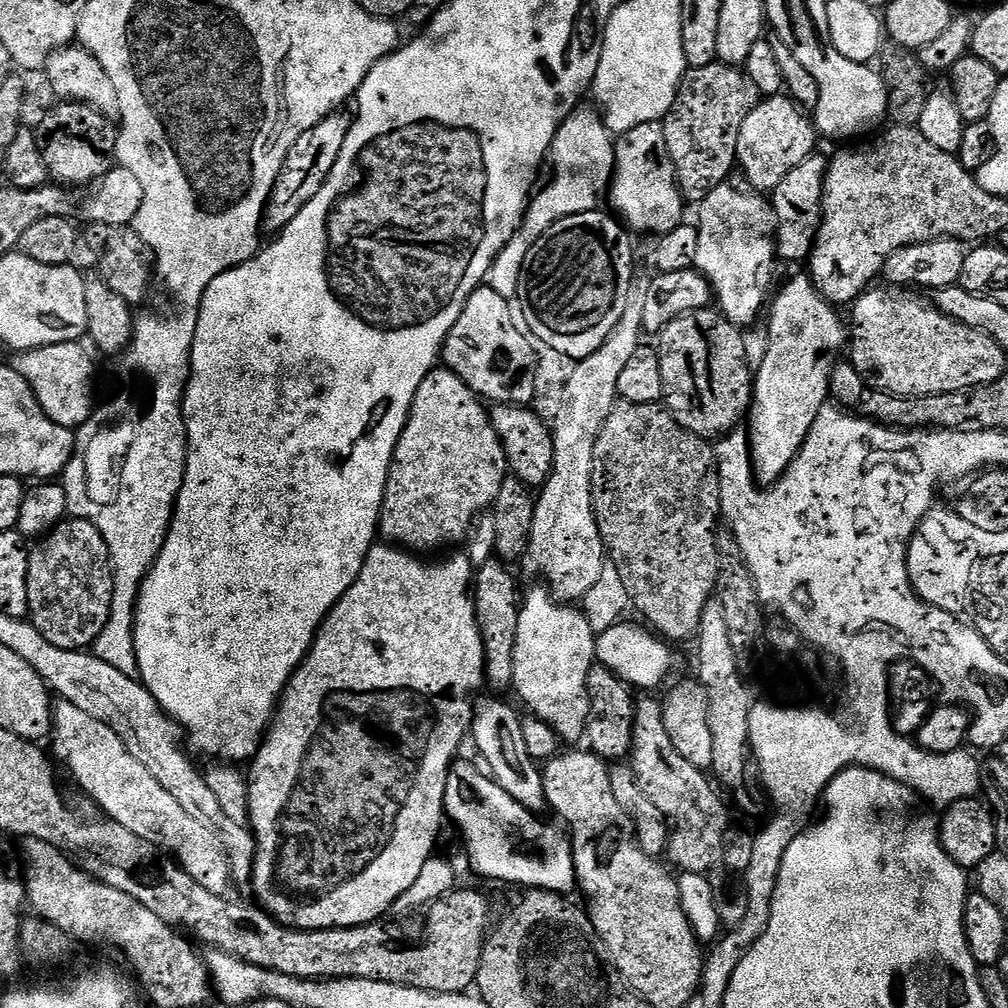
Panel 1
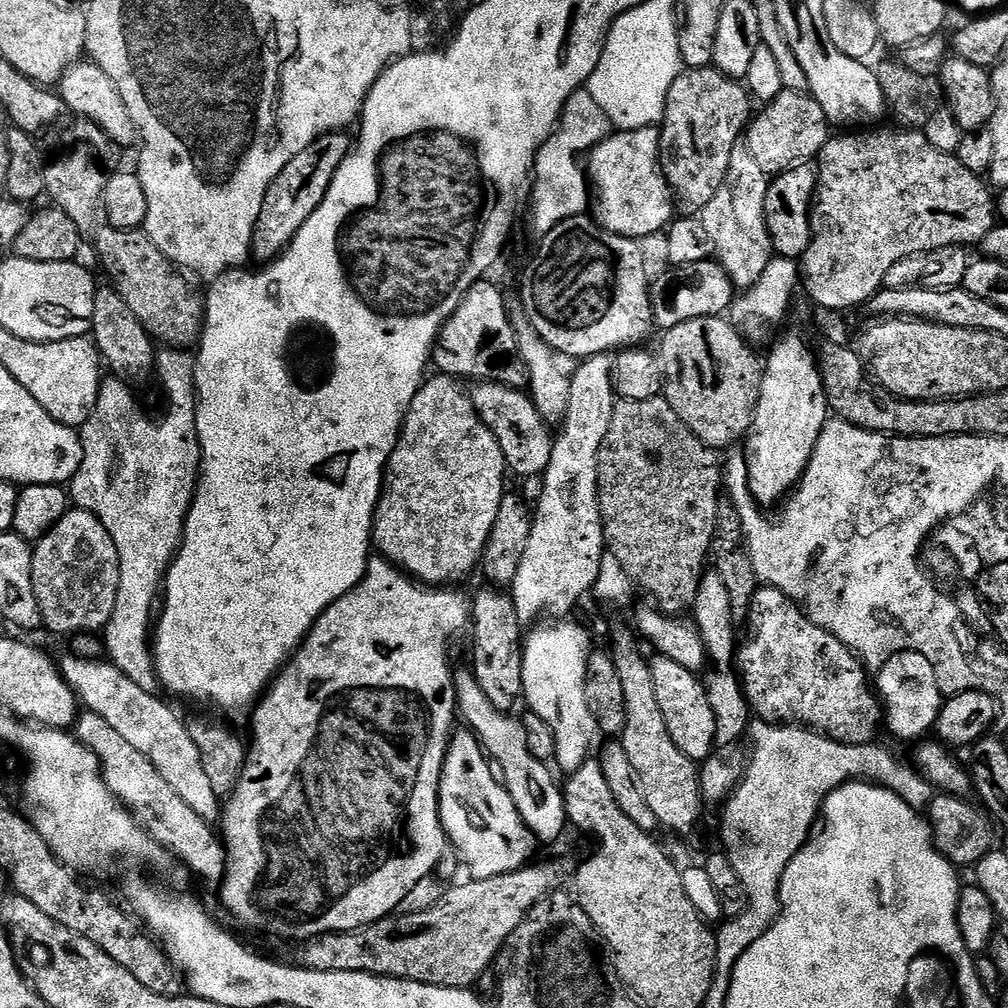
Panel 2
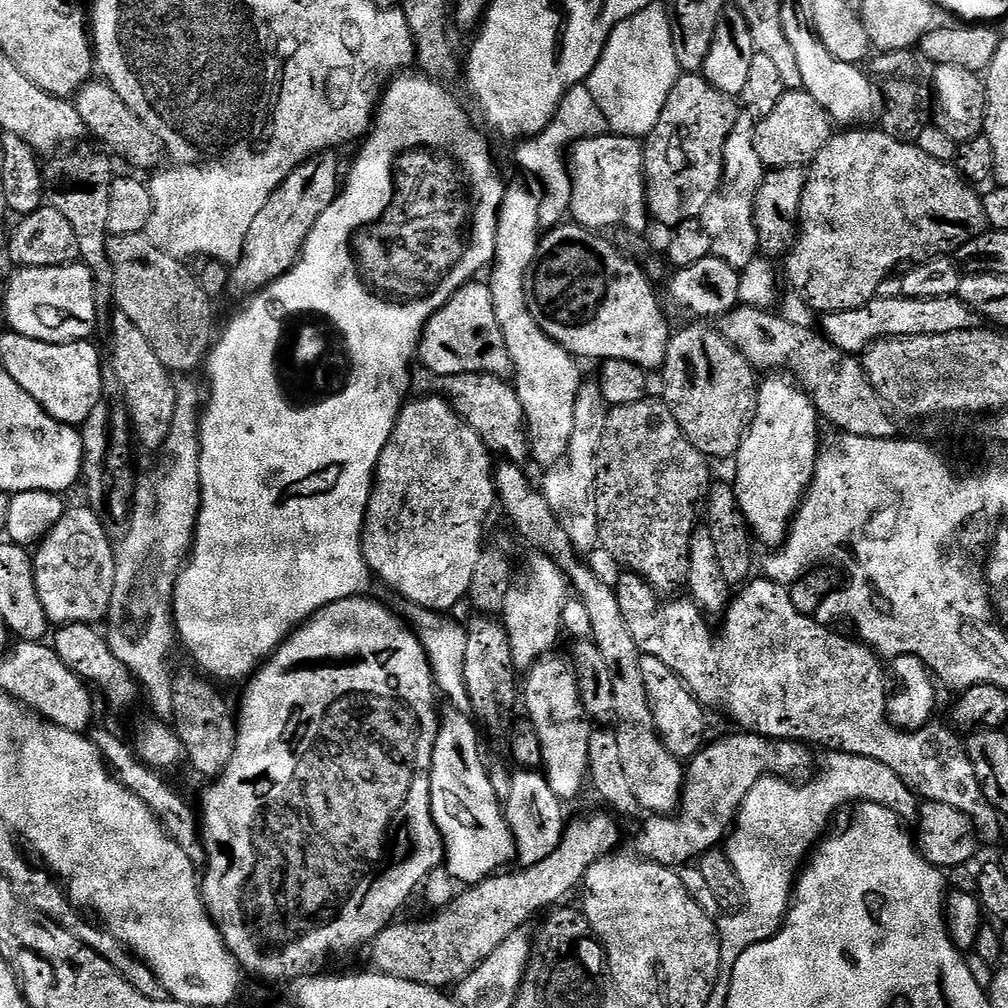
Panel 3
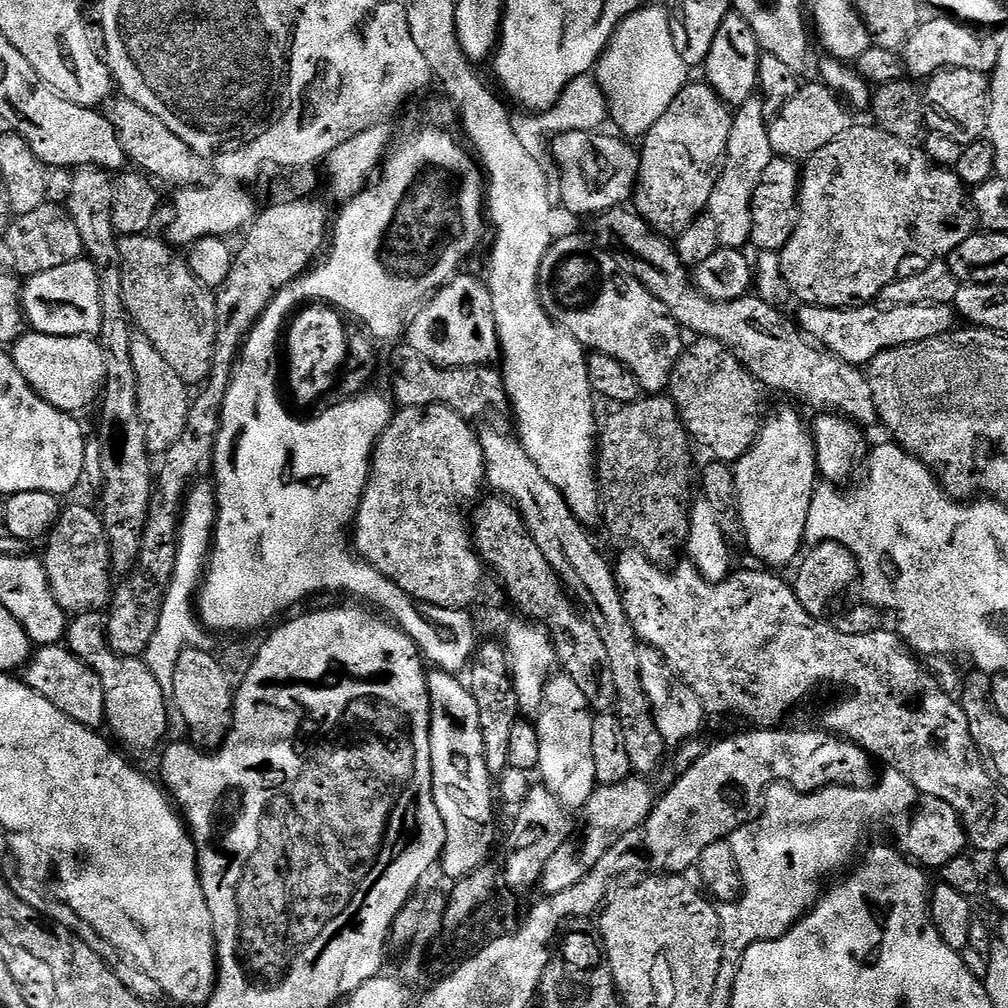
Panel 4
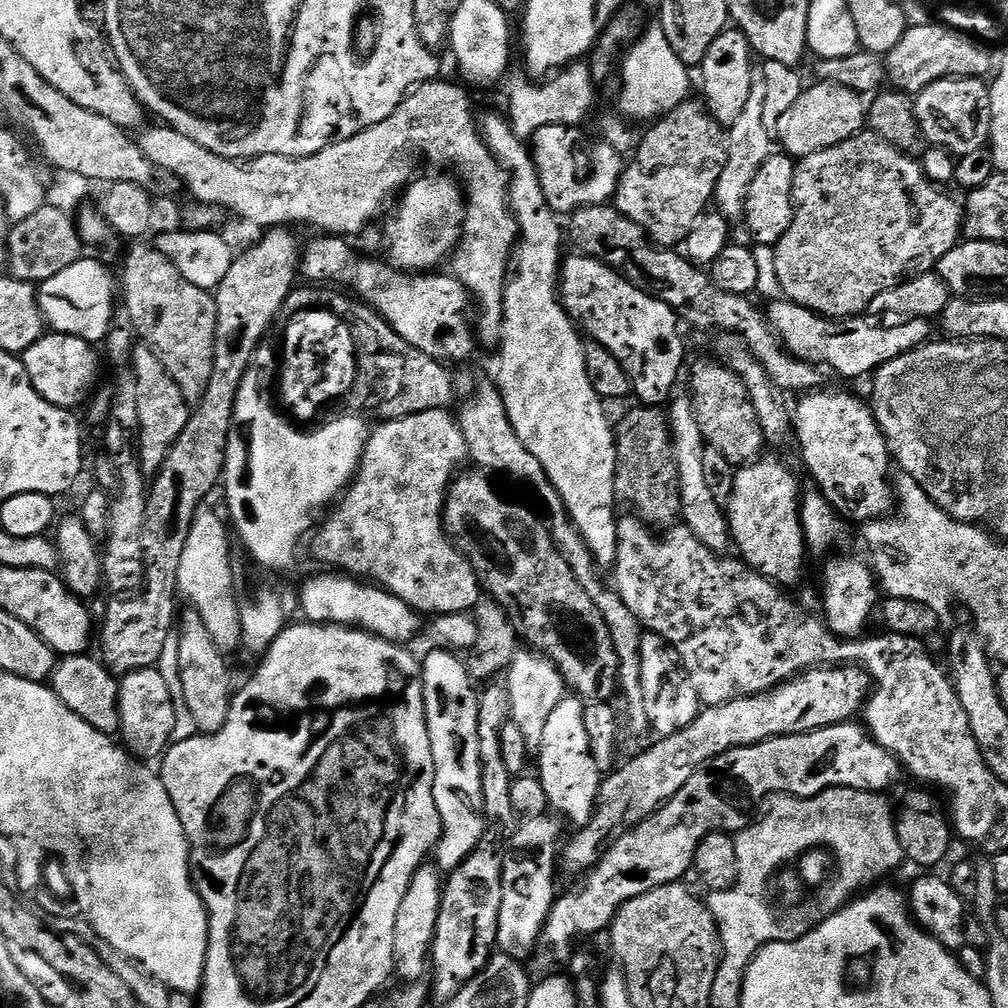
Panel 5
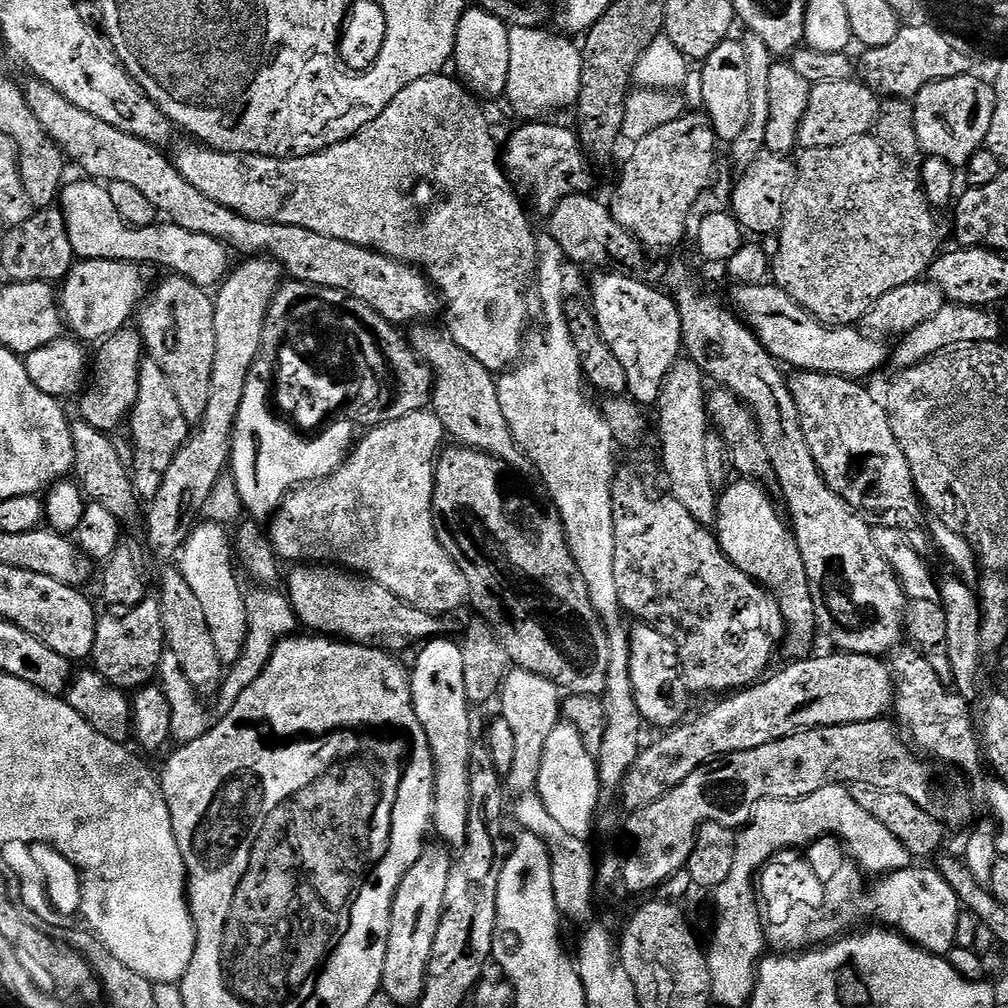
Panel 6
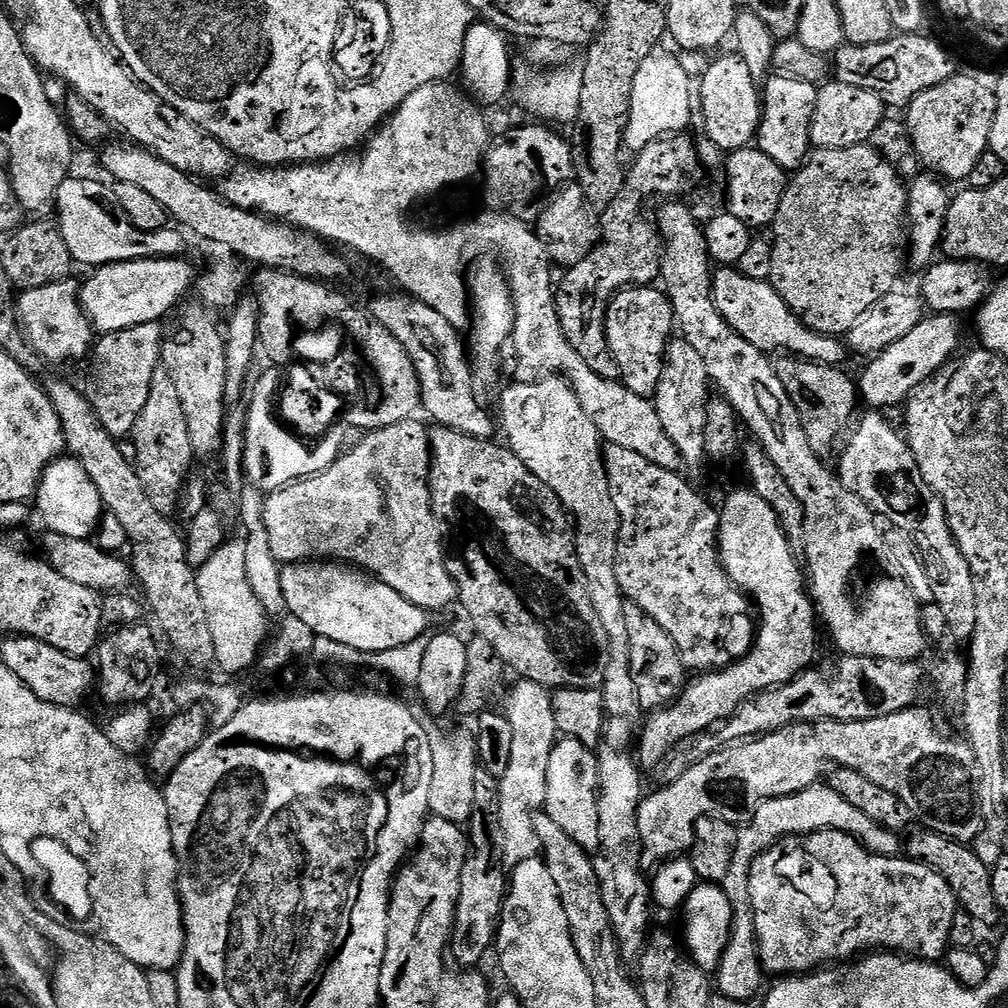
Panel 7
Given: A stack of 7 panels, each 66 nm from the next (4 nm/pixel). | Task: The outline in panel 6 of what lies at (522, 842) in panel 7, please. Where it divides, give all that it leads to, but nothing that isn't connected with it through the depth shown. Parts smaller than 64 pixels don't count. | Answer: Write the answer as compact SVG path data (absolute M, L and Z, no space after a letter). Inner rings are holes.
M513 667L500 690L499 704L499 715L510 722L510 730L514 730L514 766L506 773L507 787L516 794L533 791L542 770L546 740L562 720L562 689L553 680Z

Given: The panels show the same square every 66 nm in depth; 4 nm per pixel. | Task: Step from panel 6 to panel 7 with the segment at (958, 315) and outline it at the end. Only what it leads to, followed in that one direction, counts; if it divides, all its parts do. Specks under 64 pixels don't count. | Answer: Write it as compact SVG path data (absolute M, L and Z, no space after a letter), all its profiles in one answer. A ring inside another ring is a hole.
M928 314L922 323L914 326L914 330L910 330L910 334L898 338L898 342L894 342L894 346L886 346L886 350L879 353L867 361L868 369L861 376L858 376L858 392L868 403L867 407L872 410L885 410L884 408L892 408L895 404L903 405L912 392L925 384L929 378L936 375L939 368L944 367L949 359L957 355L956 347L960 344L960 324L955 315L952 314Z

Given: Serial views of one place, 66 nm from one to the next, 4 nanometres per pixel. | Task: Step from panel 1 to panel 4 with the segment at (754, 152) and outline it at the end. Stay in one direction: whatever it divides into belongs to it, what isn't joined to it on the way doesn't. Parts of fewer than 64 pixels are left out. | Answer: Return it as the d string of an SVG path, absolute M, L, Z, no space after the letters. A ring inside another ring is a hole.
M815 83L808 84L805 88L804 85L797 87L795 94L786 101L779 114L771 117L768 133L770 134L770 146L777 157L797 162L807 161L809 156L818 154L818 150L822 150L822 146L830 146L830 142L834 142L834 138L846 134L846 130L853 127L854 119L852 120L851 116L853 113L850 111L849 105L824 83Z

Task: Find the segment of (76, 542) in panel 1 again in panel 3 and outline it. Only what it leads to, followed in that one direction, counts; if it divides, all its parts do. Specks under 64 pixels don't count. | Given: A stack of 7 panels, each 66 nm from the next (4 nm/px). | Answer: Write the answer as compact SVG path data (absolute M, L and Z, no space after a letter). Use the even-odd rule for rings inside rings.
M65 507L62 518L58 519L57 525L50 530L35 549L32 569L38 596L53 625L84 623L96 626L107 617L110 602L114 598L116 549L113 537L108 537L108 532L104 529L98 513L91 512L88 508Z

